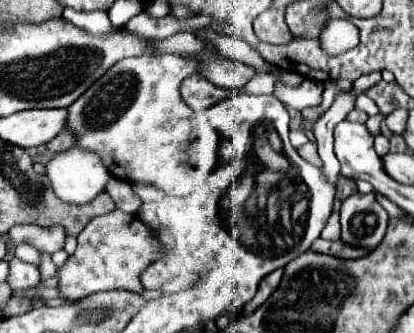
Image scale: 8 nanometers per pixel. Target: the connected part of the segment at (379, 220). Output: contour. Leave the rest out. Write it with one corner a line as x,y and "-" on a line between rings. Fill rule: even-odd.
351,194
343,200
341,206
341,240
351,246
375,248
387,230
389,216
377,202
375,194
-
369,216
375,218
373,224
367,224

